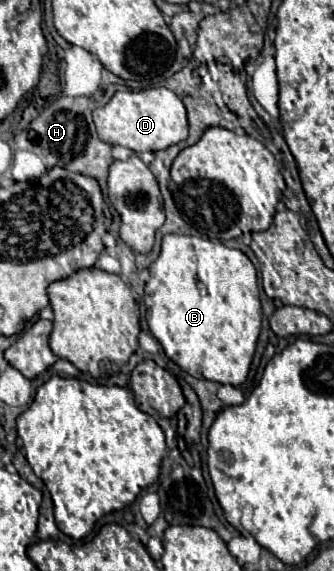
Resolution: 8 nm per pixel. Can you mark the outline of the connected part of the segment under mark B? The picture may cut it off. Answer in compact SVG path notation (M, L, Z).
M165 234L161 242L159 258L149 266L151 278L145 286L147 324L151 334L161 342L167 358L171 358L185 372L195 378L241 386L247 378L251 358L255 354L257 336L263 318L259 302L257 272L251 260L235 248L227 248L218 240L204 236L179 236Z

